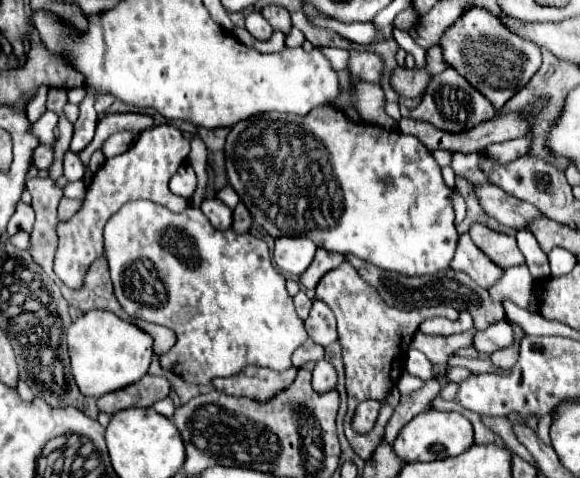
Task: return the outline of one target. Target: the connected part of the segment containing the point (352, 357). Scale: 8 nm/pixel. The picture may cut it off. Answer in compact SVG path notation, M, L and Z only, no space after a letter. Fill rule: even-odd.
M344 261L340 267L334 271L326 273L318 287L316 287L316 299L324 301L336 315L338 319L338 341L342 345L342 363L346 371L346 393L348 393L348 411L344 417L344 433L350 443L350 447L356 451L356 455L364 461L368 461L376 447L382 443L384 437L384 427L388 419L392 417L394 409L386 403L386 397L390 389L398 383L402 371L404 371L404 359L408 353L408 345L418 331L418 325L430 317L446 317L446 319L458 319L458 311L454 307L438 305L438 307L422 307L414 311L398 311L394 307L388 307L378 291L368 285L356 269ZM364 399L376 399L382 403L380 417L376 421L376 427L368 435L358 435L352 427L352 415L358 403Z

